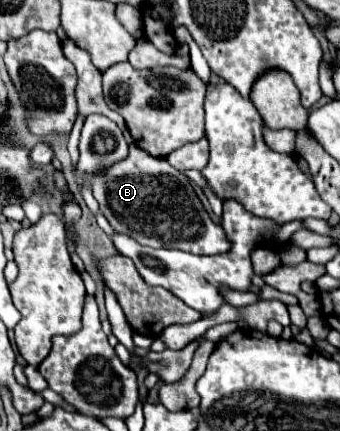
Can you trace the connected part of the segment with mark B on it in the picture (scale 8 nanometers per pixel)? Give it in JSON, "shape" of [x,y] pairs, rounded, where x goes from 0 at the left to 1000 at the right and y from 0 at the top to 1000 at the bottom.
{"shape":[[[382,334],[371,371],[271,408],[271,450],[324,524],[441,575],[518,575],[565,589],[647,589],[676,580],[659,534],[629,520],[559,432],[559,418],[488,371],[453,367]]]}

